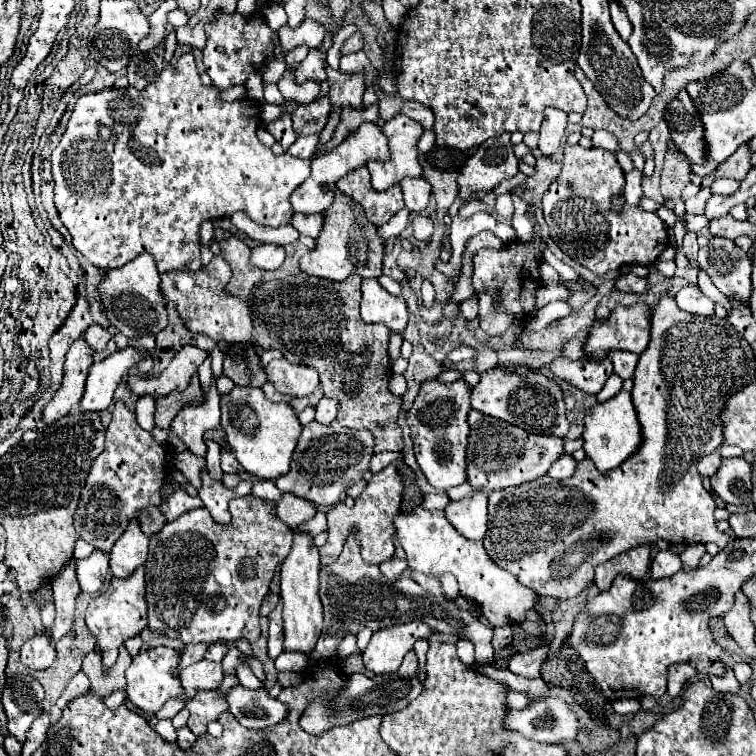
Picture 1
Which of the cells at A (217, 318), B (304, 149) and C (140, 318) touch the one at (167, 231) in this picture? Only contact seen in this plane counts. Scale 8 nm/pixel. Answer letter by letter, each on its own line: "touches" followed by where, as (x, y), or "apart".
A: touches (182, 270)
B: touches (296, 156)
C: touches (137, 256)

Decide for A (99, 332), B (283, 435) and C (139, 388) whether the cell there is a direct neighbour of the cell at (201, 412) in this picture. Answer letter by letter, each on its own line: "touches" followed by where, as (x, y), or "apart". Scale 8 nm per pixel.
A: apart
B: touches (220, 410)
C: touches (202, 362)

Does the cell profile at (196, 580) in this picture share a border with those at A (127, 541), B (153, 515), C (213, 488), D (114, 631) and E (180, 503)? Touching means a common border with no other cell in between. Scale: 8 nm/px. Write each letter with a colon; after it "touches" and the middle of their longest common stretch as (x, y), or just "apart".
A: touches (147, 551)
B: touches (159, 531)
C: touches (228, 509)
D: touches (145, 596)
E: touches (184, 512)

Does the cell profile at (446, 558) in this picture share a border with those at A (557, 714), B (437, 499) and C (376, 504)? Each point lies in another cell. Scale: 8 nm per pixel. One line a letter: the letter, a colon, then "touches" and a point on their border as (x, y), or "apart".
A: apart
B: touches (431, 509)
C: touches (394, 523)

